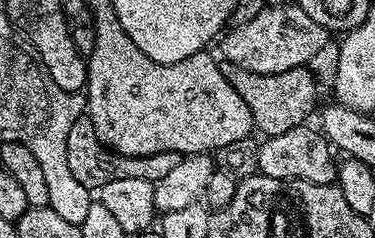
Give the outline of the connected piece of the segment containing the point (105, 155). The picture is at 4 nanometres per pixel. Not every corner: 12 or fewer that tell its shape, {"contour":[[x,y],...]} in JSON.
{"contour":[[87,116],[66,136],[66,164],[98,192],[110,180],[155,184],[180,163],[178,152],[137,158],[98,140]]}

